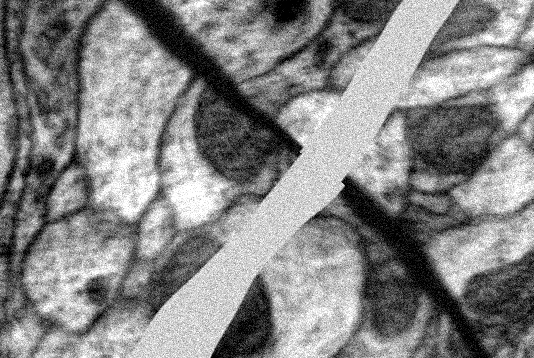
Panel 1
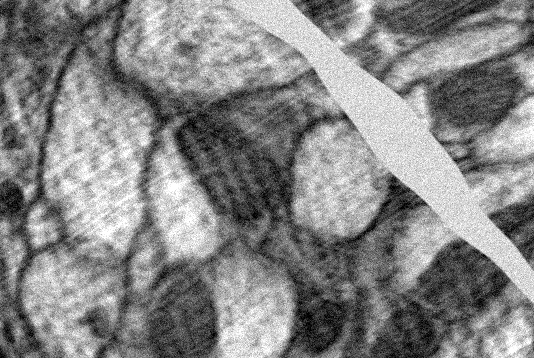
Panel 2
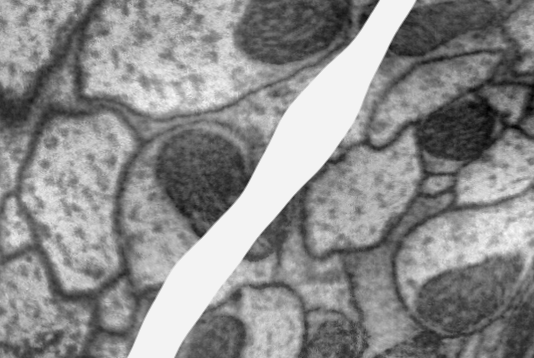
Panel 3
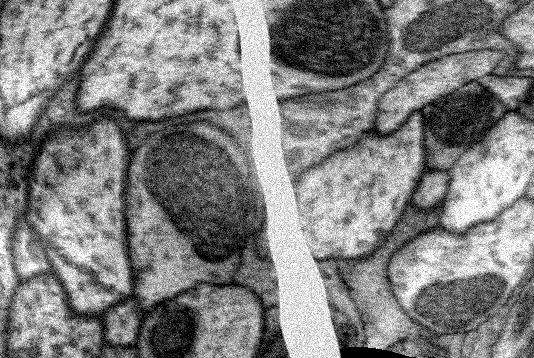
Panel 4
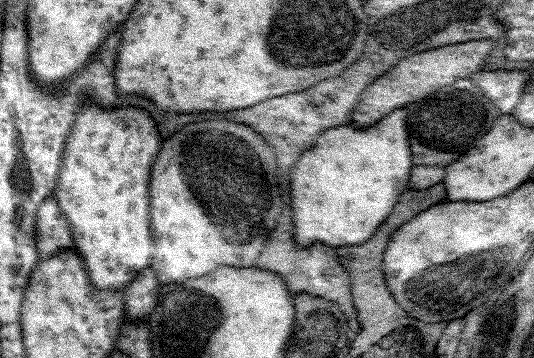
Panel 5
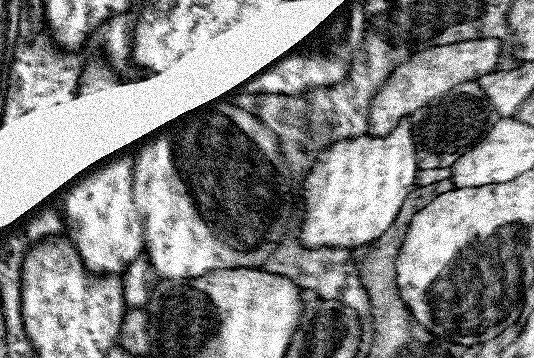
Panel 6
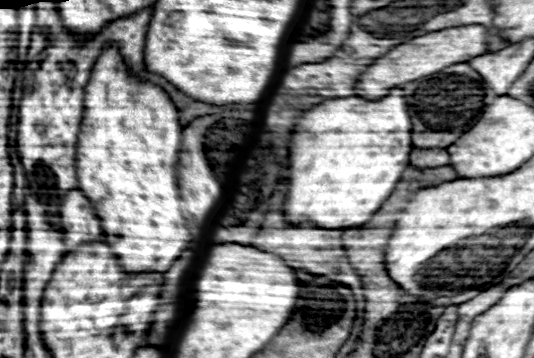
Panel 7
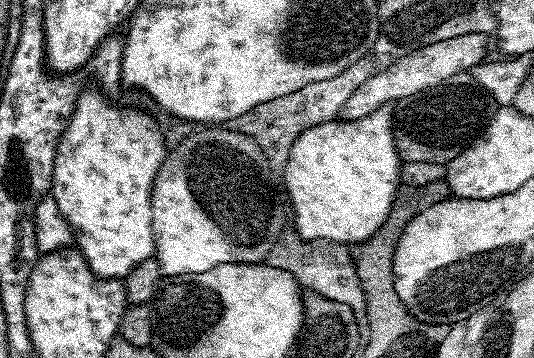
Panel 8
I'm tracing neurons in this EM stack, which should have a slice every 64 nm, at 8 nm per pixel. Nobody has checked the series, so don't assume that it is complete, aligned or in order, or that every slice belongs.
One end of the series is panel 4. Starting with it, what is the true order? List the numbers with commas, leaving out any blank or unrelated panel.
4, 3, 5, 8, 6, 7, 2, 1

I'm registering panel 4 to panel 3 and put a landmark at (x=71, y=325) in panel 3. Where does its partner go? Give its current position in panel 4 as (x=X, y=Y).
(x=85, y=335)

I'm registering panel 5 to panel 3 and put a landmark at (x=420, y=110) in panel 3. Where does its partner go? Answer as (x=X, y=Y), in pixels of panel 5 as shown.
(x=406, y=100)

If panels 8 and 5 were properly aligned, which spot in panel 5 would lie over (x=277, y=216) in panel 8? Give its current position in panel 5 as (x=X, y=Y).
(x=277, y=210)

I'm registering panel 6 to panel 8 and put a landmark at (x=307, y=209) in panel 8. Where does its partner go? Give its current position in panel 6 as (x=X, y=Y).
(x=314, y=227)

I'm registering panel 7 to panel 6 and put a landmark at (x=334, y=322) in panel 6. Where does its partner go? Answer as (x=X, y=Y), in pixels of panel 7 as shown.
(x=325, y=305)

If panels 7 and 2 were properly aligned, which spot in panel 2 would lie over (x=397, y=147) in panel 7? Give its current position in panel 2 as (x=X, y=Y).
(x=378, y=177)

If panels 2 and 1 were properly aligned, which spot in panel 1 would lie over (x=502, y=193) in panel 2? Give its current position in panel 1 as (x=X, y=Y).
(x=499, y=253)

